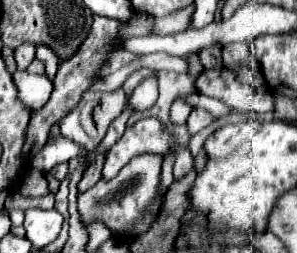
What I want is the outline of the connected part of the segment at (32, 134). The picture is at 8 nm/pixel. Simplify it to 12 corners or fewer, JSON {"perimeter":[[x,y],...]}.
{"perimeter":[[94,16],[86,40],[58,66],[48,104],[30,116],[24,162],[46,144],[52,124],[78,104],[118,20]]}

